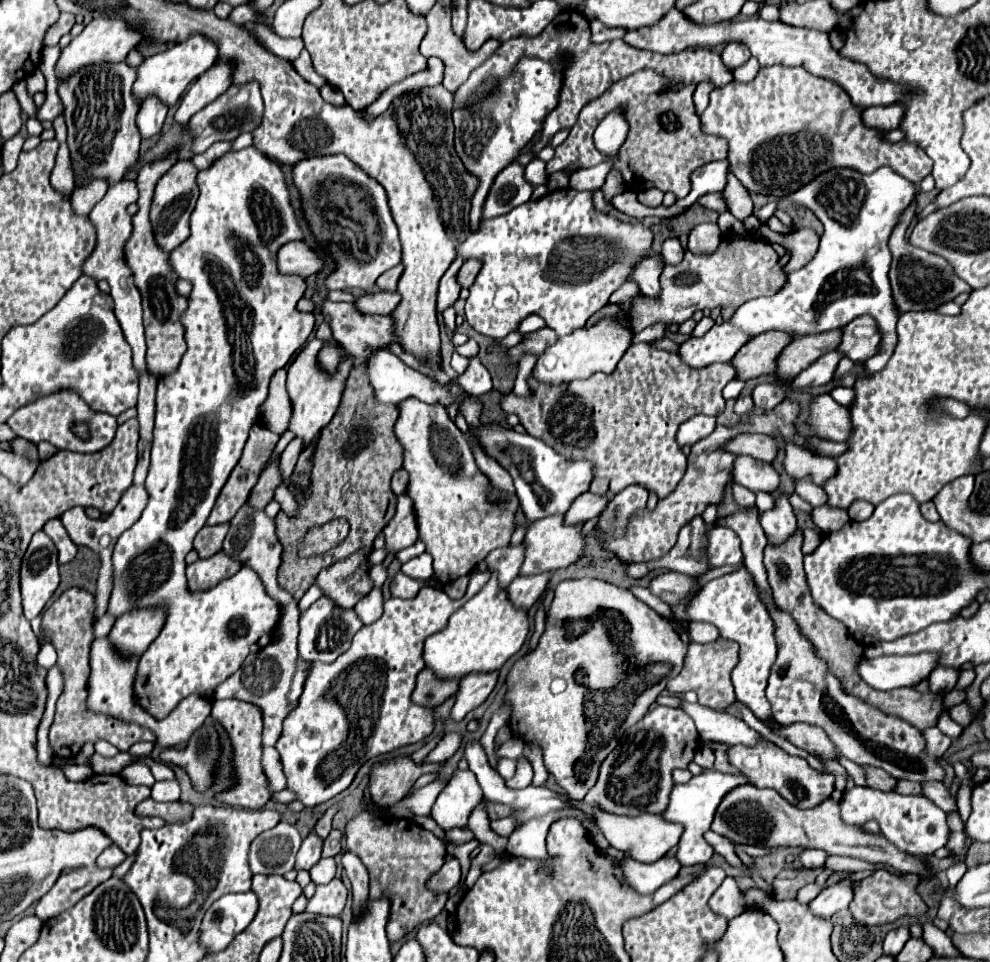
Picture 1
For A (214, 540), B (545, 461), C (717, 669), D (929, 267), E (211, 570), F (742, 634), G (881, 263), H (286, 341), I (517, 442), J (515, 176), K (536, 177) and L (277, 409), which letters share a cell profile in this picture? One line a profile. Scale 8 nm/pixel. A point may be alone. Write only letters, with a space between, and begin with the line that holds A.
A
B I
C
D
E
F
G
H
J
K
L

